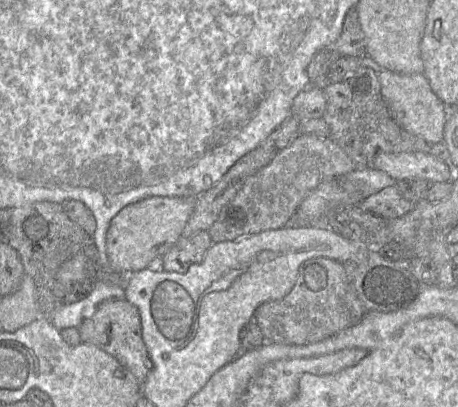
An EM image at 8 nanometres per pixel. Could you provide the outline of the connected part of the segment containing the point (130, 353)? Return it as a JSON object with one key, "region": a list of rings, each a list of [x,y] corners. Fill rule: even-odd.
{"region":[[[125,298],[104,301],[78,330],[83,343],[93,344],[115,357],[144,385],[150,371],[150,357],[142,336],[141,317],[133,304]]]}

